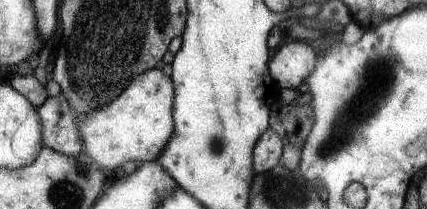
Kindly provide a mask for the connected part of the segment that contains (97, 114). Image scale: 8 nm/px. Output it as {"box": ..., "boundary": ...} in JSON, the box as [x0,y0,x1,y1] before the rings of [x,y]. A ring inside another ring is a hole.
{"box":[75,69,174,169],"boundary":[[[152,69],[152,71],[142,73],[112,103],[91,112],[90,115],[75,117],[81,127],[84,152],[106,169],[118,169],[126,161],[141,164],[158,160],[165,153],[174,135],[174,102],[174,82],[171,76],[166,75],[162,69]]]}

